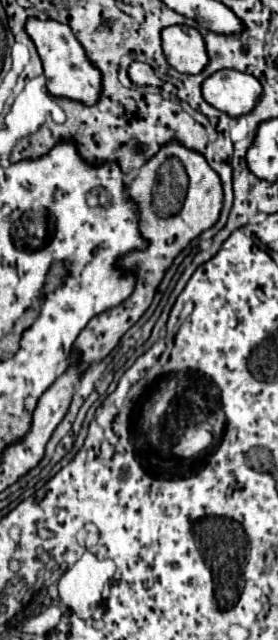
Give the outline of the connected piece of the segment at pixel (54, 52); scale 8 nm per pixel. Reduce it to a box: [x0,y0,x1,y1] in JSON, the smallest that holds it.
[25,18,101,104]

